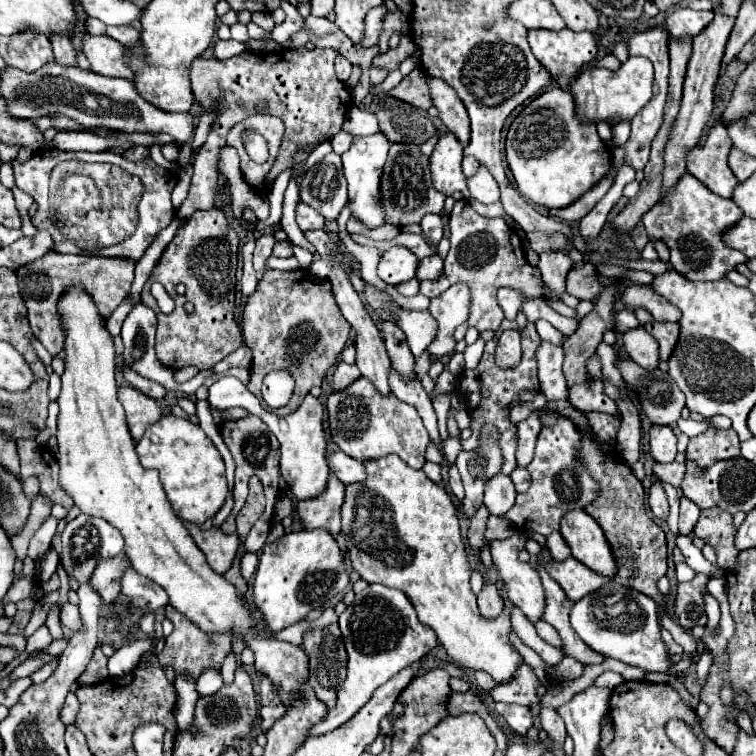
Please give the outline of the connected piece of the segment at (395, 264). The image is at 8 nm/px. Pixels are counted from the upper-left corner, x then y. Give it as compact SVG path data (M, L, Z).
M392 247L382 255L378 265L378 275L390 285L400 285L416 277L418 263L420 261L412 251L404 247Z

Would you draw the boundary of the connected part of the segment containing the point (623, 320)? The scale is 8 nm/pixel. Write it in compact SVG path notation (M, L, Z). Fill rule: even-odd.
M622 309L622 311L616 311L616 321L614 321L614 327L616 331L624 333L624 331L630 331L634 327L642 327L634 315L632 309Z

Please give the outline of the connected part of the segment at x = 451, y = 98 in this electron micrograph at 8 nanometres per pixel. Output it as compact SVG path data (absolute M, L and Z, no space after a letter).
M428 77L428 87L432 103L438 109L438 117L448 127L448 131L452 131L458 137L462 147L466 147L470 141L470 129L468 129L468 113L464 109L464 103L460 101L460 97L456 97L456 91L440 79Z

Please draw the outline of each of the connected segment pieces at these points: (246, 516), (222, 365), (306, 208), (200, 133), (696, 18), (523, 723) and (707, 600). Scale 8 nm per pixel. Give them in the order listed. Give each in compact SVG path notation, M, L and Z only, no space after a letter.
M252 476L249 480L249 495L244 507L240 509L236 523L238 523L238 535L244 541L248 531L252 529L254 521L260 517L264 511L264 492L261 481L257 476Z
M242 345L240 349L236 349L234 353L230 353L226 359L222 359L218 365L214 365L212 367L212 371L214 373L224 373L224 371L228 371L230 367L250 367L250 363L252 363L252 353L250 353L250 349L246 347L246 345Z
M300 201L296 207L296 223L300 225L302 231L308 231L308 229L322 229L326 219L318 211L314 211L310 205Z
M214 111L200 115L200 123L198 123L198 127L194 131L194 137L192 137L192 153L196 153L202 147L202 143L206 141L206 135L208 135L214 119L216 119L216 113Z
M676 9L664 21L672 37L696 37L710 21L714 19L712 11L694 11L694 9Z
M496 703L496 713L500 713L506 719L506 723L520 735L526 735L526 731L532 727L530 707L510 705L510 703Z
M708 589L704 591L704 605L706 605L706 615L708 615L708 627L716 629L720 621L720 607L718 607L718 601L708 593Z

